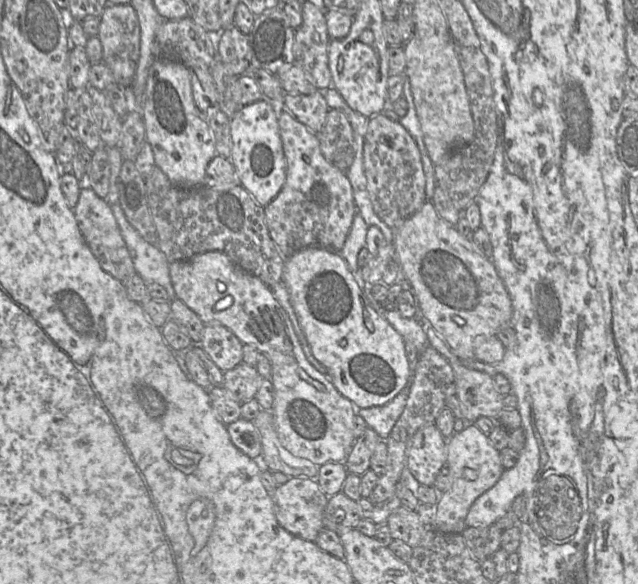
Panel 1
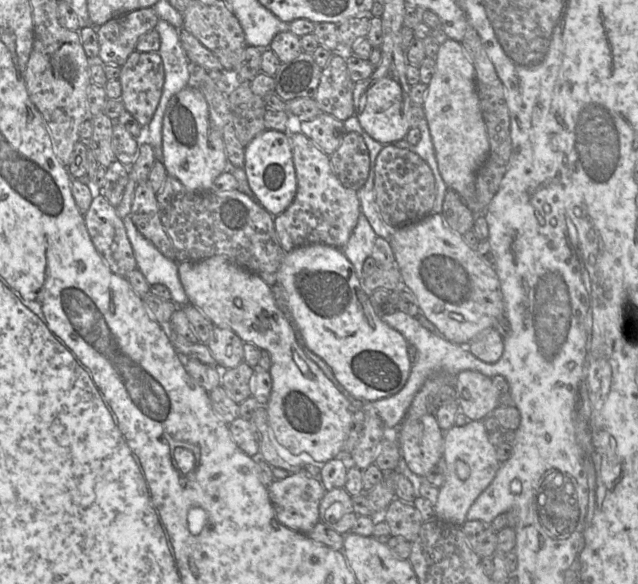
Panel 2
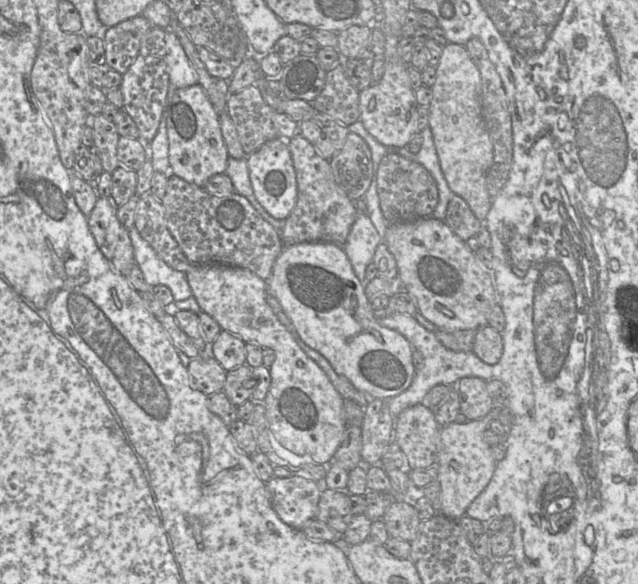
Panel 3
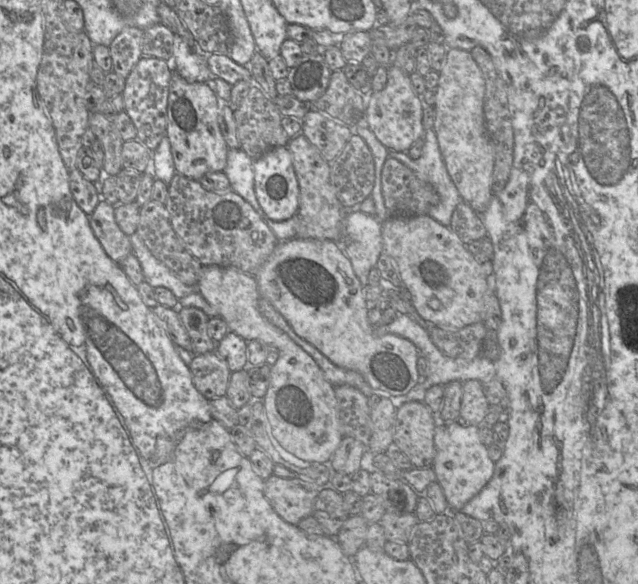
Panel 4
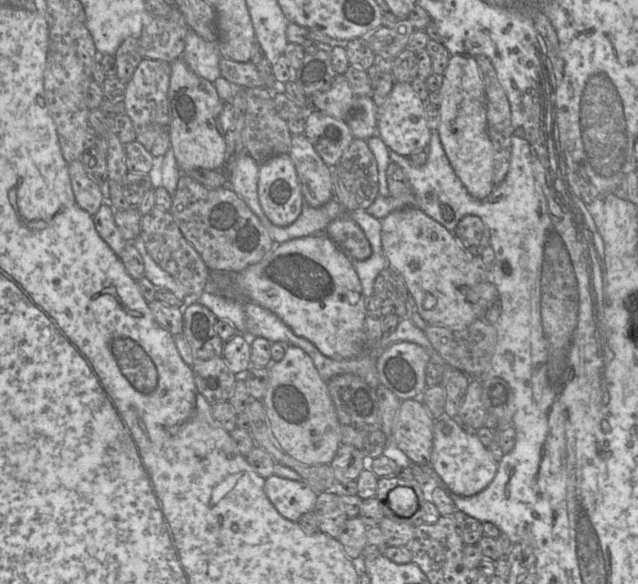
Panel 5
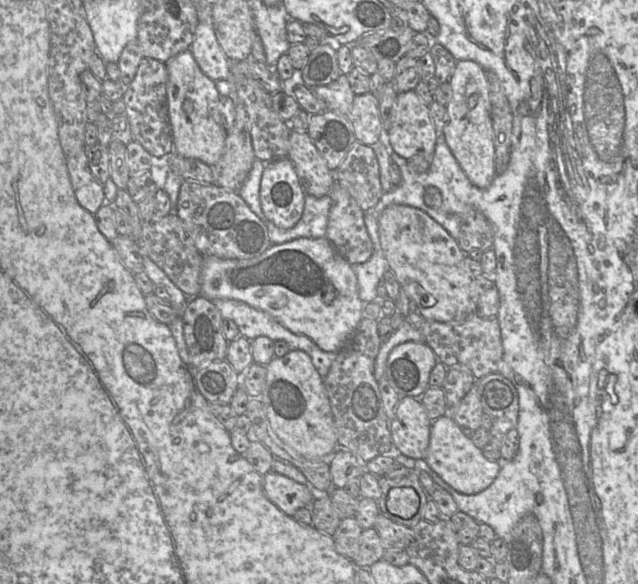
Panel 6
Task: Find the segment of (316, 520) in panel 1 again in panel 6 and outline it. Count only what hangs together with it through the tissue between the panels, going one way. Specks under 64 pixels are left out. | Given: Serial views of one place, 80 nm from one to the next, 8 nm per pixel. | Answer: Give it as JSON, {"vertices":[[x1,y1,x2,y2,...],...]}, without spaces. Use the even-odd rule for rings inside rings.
{"vertices":[[272,470,264,475,264,492,271,503,287,516,293,516,300,508,310,508,314,500,309,486]]}

